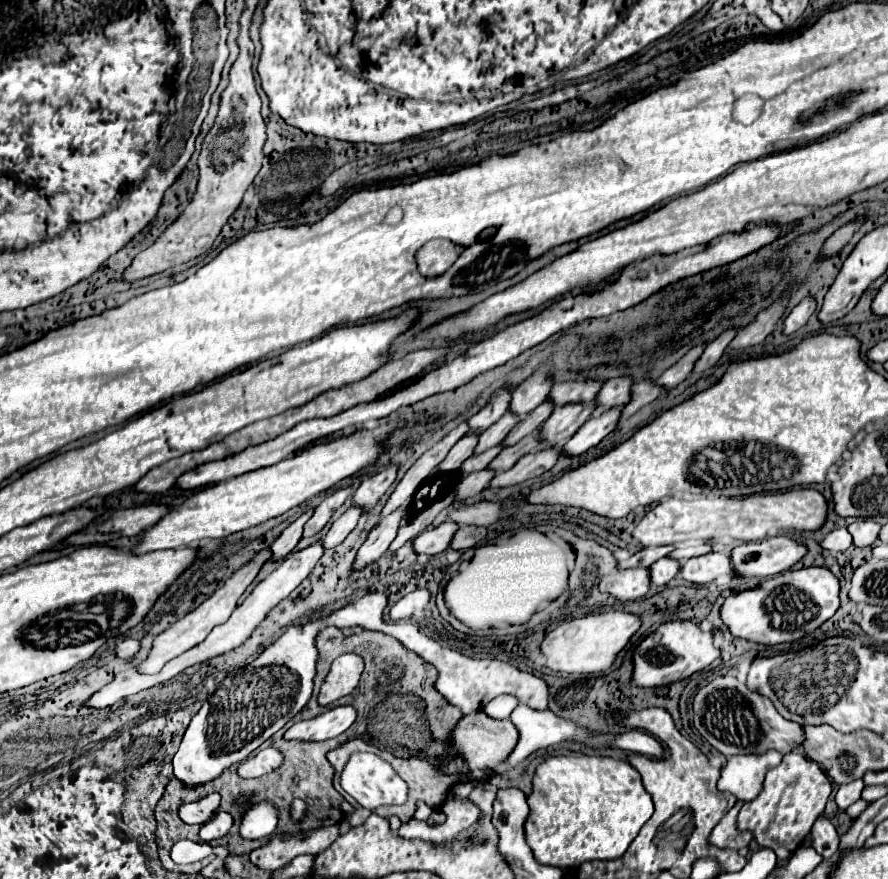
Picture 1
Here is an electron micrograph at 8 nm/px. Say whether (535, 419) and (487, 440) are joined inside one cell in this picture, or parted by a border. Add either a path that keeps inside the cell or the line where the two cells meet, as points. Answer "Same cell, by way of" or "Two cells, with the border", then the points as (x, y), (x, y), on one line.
Two cells, with the border (502, 443), (506, 439), (506, 436), (508, 436), (508, 434), (510, 434), (510, 432), (514, 429), (514, 426), (520, 423), (521, 419)

